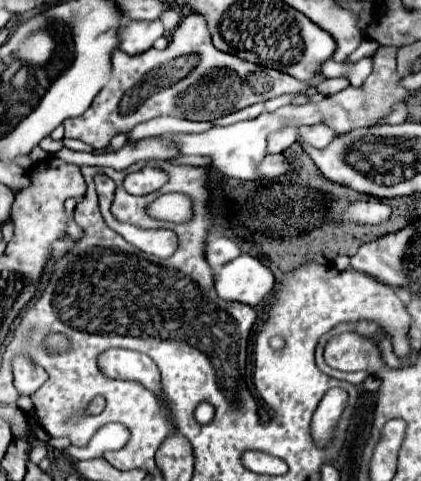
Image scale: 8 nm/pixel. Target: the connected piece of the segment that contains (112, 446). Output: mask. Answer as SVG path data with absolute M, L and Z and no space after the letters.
M107 423L93 435L93 439L86 447L79 448L70 445L63 450L63 453L77 461L100 458L107 451L117 451L117 445L121 445L123 439L127 445L129 437L131 435L129 435L127 427L123 427L121 423Z

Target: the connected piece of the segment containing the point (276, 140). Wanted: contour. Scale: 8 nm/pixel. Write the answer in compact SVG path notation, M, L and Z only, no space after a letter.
M281 129L277 133L271 133L269 137L269 145L267 145L267 153L273 155L273 153L283 153L291 143L295 143L295 131L297 129Z

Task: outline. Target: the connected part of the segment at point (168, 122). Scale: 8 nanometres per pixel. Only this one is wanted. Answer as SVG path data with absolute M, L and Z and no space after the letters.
M155 117L151 121L141 123L139 127L135 127L129 133L129 139L145 139L145 137L153 137L153 135L163 135L163 133L203 133L209 127L213 127L211 123L195 123L195 121L187 121L187 119L179 119L179 117Z

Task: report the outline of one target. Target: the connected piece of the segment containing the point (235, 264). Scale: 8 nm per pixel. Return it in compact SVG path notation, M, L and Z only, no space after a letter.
M239 255L215 273L215 291L225 301L239 301L255 307L273 289L271 269L257 257Z

